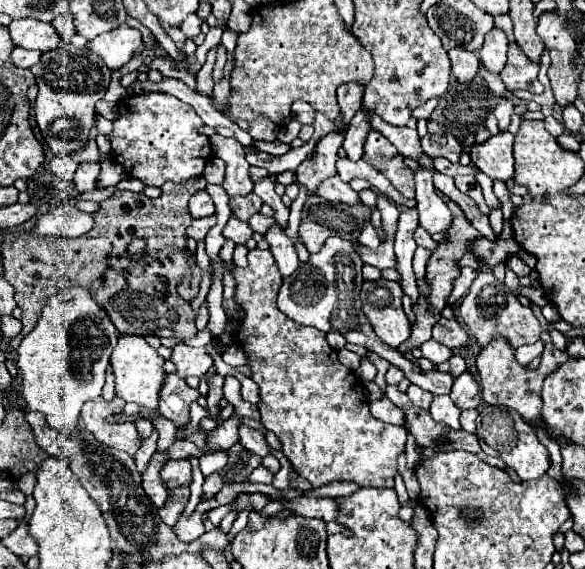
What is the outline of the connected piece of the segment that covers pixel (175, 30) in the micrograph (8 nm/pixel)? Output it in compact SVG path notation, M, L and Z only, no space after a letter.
M161 22L161 26L165 28L165 32L173 40L179 50L184 53L183 47L187 38L182 30L179 27L169 26L169 24L165 24L165 22Z

